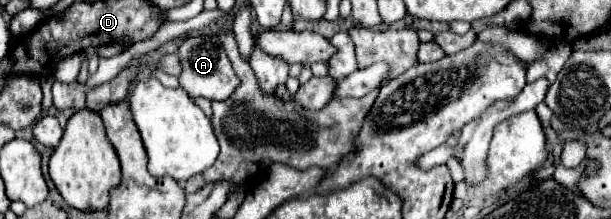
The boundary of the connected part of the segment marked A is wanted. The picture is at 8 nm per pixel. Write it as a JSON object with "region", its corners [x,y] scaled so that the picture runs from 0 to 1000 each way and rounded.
{"region":[[[354,160],[301,178],[291,215],[291,260],[295,260],[295,297],[298,297],[298,333],[295,333],[291,370],[314,443],[334,443],[340,461],[363,461],[363,452],[373,452],[393,379],[380,315],[380,288],[373,279],[373,251],[367,242]]]}

